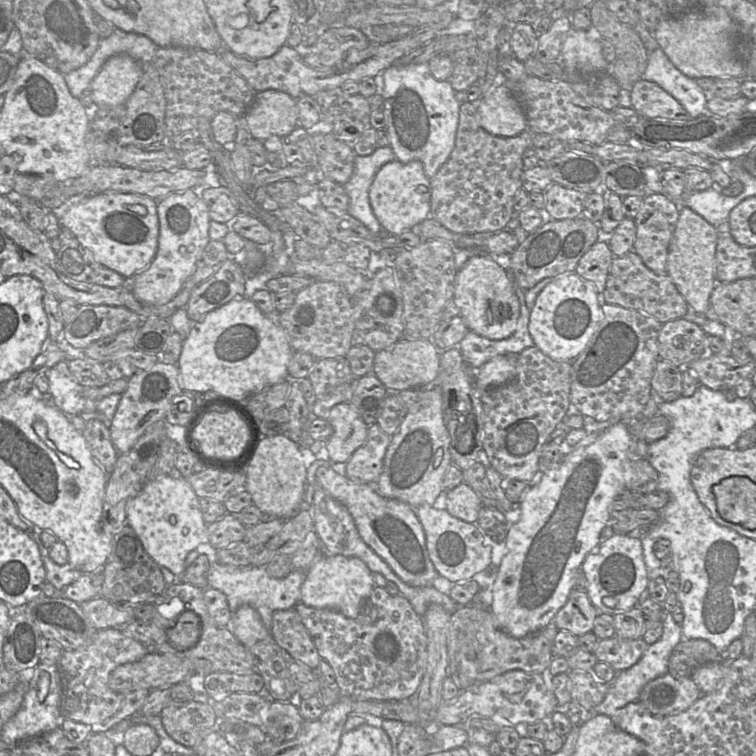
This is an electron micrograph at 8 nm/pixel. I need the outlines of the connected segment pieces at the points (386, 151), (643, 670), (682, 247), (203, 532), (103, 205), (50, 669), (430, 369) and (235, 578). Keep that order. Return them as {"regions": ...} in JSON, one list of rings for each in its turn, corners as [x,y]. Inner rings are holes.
{"regions":[[[[390,146],[377,147],[372,154],[367,156],[356,155],[354,172],[349,181],[343,185],[349,197],[348,214],[374,234],[378,234],[382,227],[370,205],[370,187],[379,169],[394,160],[396,157]]],[[[665,610],[665,618],[662,622],[663,634],[661,638],[648,645],[647,650],[644,652],[639,661],[628,669],[617,672],[614,680],[609,684],[609,690],[604,700],[592,710],[583,710],[582,717],[579,724],[584,724],[589,719],[597,715],[606,715],[610,718],[616,710],[626,706],[629,703],[639,700],[640,693],[644,686],[669,672],[669,657],[675,646],[683,639],[681,625],[679,625],[672,617],[670,612]]],[[[688,207],[679,211],[679,218],[669,246],[667,275],[688,304],[688,308],[699,314],[709,312],[711,293],[716,286],[716,228]]],[[[174,473],[149,479],[126,505],[127,523],[138,535],[147,554],[174,575],[185,571],[185,558],[199,545],[209,543],[208,524],[204,521],[199,497],[185,477]]],[[[105,192],[90,195],[71,206],[59,219],[60,226],[68,228],[104,267],[116,271],[124,278],[131,278],[144,270],[154,259],[159,239],[157,201],[133,193]]],[[[40,662],[34,668],[29,689],[19,710],[3,725],[1,740],[6,746],[36,737],[61,726],[62,682],[58,665]]],[[[401,338],[391,347],[375,352],[372,373],[389,392],[428,387],[434,384],[439,373],[439,352],[428,340]]],[[[216,559],[211,562],[208,570],[207,587],[225,594],[228,608],[232,614],[242,605],[252,606],[258,612],[264,626],[271,633],[272,614],[276,610],[287,610],[298,604],[305,576],[305,571],[292,570],[284,578],[273,578],[267,573],[265,567],[234,567],[223,565]]]]}

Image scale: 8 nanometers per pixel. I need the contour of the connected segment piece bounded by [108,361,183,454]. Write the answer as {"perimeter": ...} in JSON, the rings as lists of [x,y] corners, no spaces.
{"perimeter":[[[160,361],[151,368],[134,374],[127,379],[127,383],[127,389],[121,394],[115,415],[108,425],[111,440],[119,454],[127,453],[149,426],[164,420],[172,399],[183,392],[177,364]]]}

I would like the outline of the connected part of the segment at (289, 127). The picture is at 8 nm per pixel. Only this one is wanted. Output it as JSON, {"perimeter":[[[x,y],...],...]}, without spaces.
{"perimeter":[[[268,89],[255,94],[244,116],[251,136],[264,141],[271,136],[284,137],[298,126],[297,99],[285,92]]]}

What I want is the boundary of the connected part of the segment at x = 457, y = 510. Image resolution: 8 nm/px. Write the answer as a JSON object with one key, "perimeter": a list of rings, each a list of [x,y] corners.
{"perimeter":[[[465,483],[447,492],[446,510],[464,522],[475,524],[482,507],[477,494]]]}

